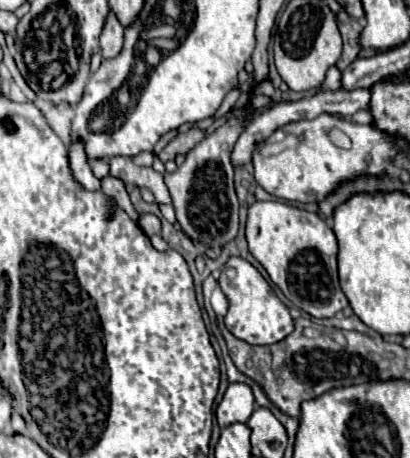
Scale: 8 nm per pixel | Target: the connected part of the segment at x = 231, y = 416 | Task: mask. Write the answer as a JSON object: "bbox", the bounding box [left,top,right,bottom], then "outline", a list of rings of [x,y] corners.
{"bbox":[215,384,255,426],"outline":[[[229,384],[221,404],[215,410],[219,426],[247,422],[253,412],[253,404],[255,404],[255,398],[247,384]]]}

